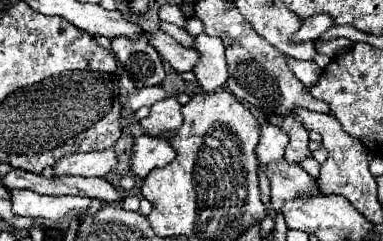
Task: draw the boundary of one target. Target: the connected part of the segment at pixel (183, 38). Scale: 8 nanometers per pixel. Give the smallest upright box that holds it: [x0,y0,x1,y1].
[160,23,194,47]

